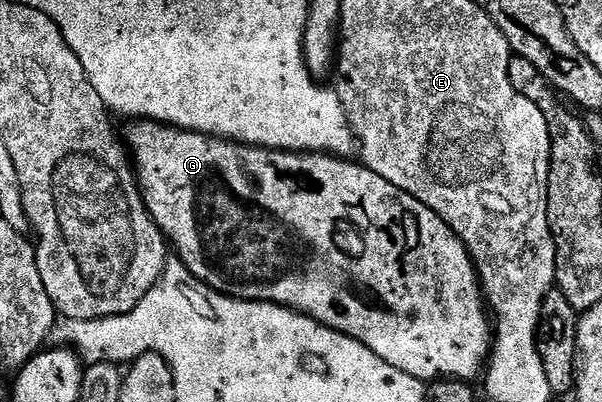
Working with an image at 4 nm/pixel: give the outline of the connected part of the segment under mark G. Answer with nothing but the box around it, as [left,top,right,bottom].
[127,120,494,384]

